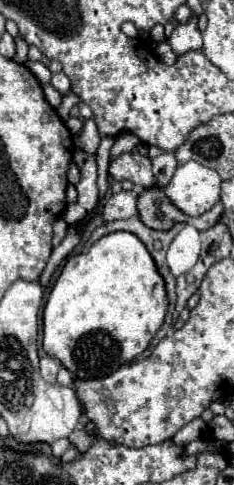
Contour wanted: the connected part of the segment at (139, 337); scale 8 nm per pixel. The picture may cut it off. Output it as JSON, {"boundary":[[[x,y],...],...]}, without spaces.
{"boundary":[[[113,232],[97,240],[87,252],[71,256],[49,298],[43,312],[43,348],[49,356],[57,356],[61,364],[77,378],[101,378],[115,372],[119,366],[135,360],[161,328],[167,314],[165,282],[155,268],[155,260],[143,242],[131,232]]]}

